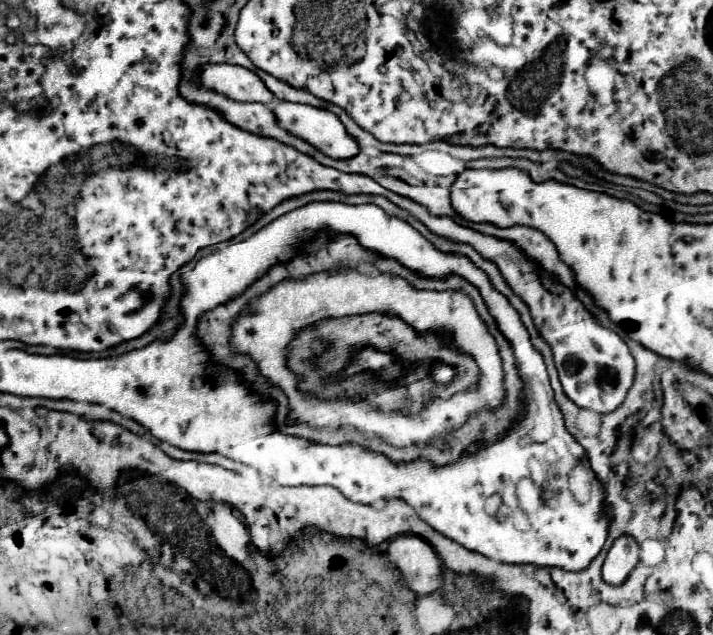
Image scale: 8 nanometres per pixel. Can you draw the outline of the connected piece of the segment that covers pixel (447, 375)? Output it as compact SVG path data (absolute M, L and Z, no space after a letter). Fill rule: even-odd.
M437 363L437 365L433 365L433 369L431 369L431 377L433 377L437 383L449 383L451 377L453 377L453 369L447 367L447 365Z

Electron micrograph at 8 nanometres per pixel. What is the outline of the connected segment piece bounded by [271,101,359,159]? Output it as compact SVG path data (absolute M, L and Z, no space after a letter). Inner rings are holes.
M277 101L271 109L277 115L277 121L283 129L287 129L289 133L309 141L313 147L323 151L327 157L349 159L349 157L355 157L359 153L357 141L353 141L353 137L349 137L349 133L345 133L345 127L341 125L339 117L331 111L311 107L311 105L303 105L303 103L289 103L289 101Z

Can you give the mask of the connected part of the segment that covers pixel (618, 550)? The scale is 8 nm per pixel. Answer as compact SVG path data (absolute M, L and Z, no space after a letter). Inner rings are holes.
M621 535L613 541L613 547L609 549L605 563L603 563L603 581L611 585L621 585L631 569L639 563L639 545L633 537Z

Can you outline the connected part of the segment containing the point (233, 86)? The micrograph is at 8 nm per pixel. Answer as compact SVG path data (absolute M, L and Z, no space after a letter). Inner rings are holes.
M203 65L199 69L199 81L207 89L227 95L233 101L253 101L253 103L271 103L275 95L259 79L257 73L239 65Z

